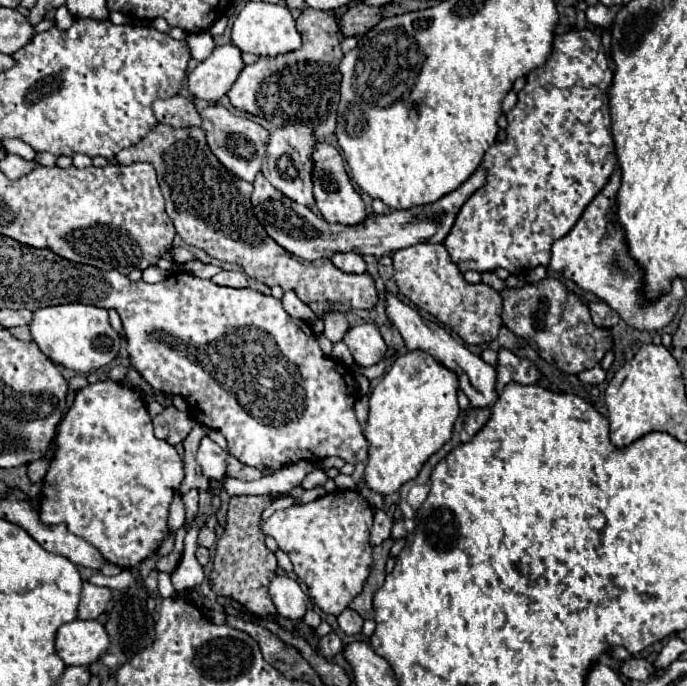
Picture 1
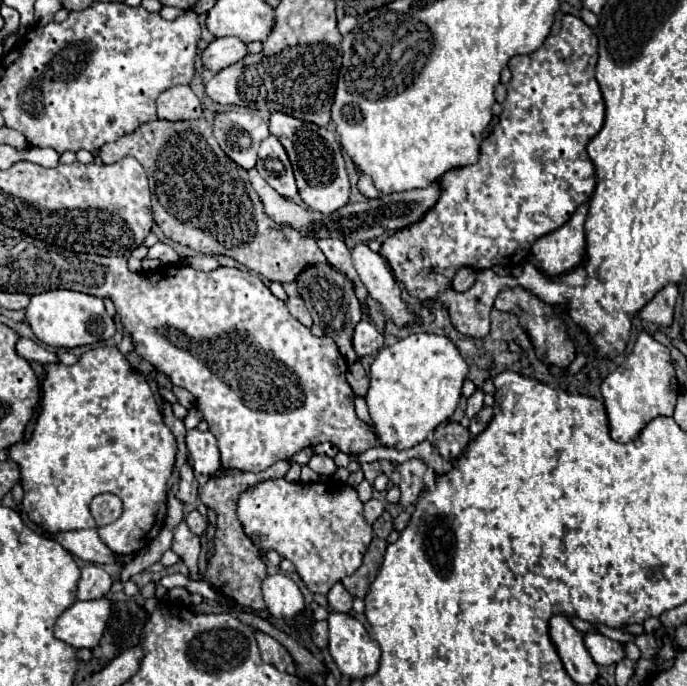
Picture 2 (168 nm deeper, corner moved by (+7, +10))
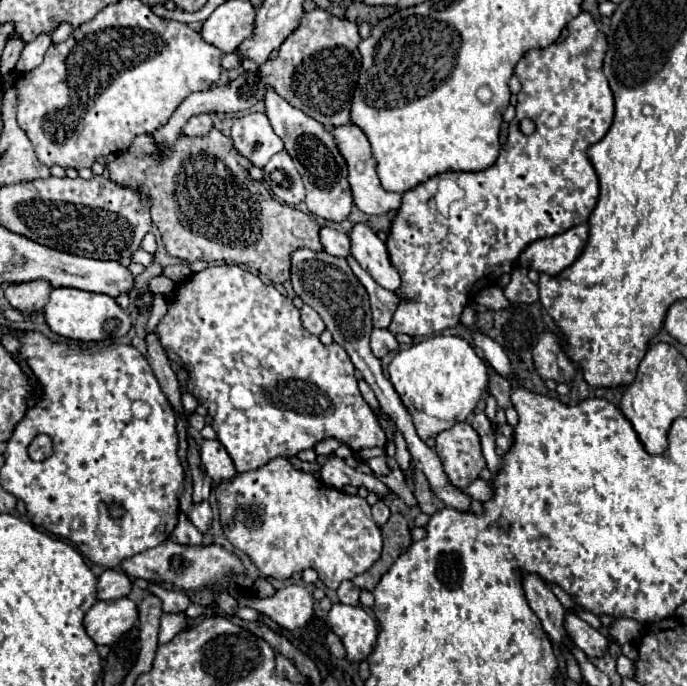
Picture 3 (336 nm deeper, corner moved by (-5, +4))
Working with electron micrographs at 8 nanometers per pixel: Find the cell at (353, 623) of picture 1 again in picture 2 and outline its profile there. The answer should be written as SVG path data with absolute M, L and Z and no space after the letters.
M336 582L328 592L328 604L336 612L350 612L352 610L352 596L342 586L342 582Z

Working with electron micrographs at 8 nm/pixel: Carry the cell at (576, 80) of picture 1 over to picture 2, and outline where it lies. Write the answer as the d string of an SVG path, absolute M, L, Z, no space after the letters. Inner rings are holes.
M564 14L562 16L562 28L556 36L548 36L544 40L544 44L534 50L532 54L524 54L524 56L512 56L512 60L508 62L508 68L512 72L512 80L506 84L508 88L508 96L506 100L502 102L502 114L500 114L500 124L494 128L494 132L482 142L482 152L480 152L480 160L476 164L470 164L470 166L460 166L460 168L452 168L448 172L444 172L440 178L438 178L438 184L440 184L440 200L416 222L416 224L410 224L408 228L402 228L400 232L394 232L390 236L384 238L382 242L382 248L380 248L380 254L388 260L396 280L400 280L408 294L410 296L420 296L420 298L436 298L442 290L446 290L450 284L452 284L452 278L454 274L458 272L458 268L474 268L474 270L486 270L486 268L492 268L496 264L502 264L506 268L514 268L514 266L520 266L524 264L528 252L530 252L530 246L544 234L560 228L562 224L566 224L572 216L572 212L576 212L576 208L580 204L584 204L592 192L594 192L594 186L596 186L596 174L594 174L594 166L586 154L586 144L600 132L602 124L604 124L604 100L602 100L602 92L600 92L600 86L596 82L596 76L594 76L594 68L596 68L596 60L598 60L598 38L594 36L594 32L590 30L588 24L582 22L580 16L574 16L574 14ZM416 264L422 266L422 270L416 270Z

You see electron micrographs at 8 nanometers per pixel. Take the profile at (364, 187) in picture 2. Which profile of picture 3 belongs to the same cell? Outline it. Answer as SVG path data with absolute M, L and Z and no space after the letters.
M348 124L348 126L338 126L338 128L330 128L330 132L334 134L338 146L340 146L340 152L344 154L346 162L348 162L348 168L350 168L350 174L348 174L348 182L350 182L350 188L352 188L352 196L354 196L354 204L366 212L366 214L386 214L390 210L398 210L400 204L402 204L402 196L400 194L394 194L394 192L386 192L382 186L380 186L380 180L378 180L378 174L376 174L376 162L372 158L372 152L370 152L370 142L366 138L366 134L354 126L354 124Z

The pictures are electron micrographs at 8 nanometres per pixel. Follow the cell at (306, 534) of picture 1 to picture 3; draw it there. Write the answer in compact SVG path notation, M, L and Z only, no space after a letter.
M276 458L268 462L268 466L248 474L236 474L236 478L218 486L216 498L226 538L252 558L262 576L284 580L308 566L318 572L318 578L326 588L338 590L340 582L364 574L382 554L382 534L372 520L370 504L360 496L350 496L342 490L324 486L324 482L316 480L312 474L294 470L288 458Z

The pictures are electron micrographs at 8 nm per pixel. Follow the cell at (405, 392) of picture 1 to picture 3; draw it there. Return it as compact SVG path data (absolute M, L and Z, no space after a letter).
M440 334L430 336L406 350L400 350L390 366L388 376L402 404L412 416L414 428L422 440L464 422L488 384L488 366L464 338Z

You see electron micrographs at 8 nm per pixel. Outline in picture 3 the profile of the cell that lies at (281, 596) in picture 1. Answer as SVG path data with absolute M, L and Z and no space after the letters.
M290 584L282 590L278 590L272 598L260 600L257 596L242 597L237 599L237 602L240 607L254 608L254 610L270 616L274 622L278 622L286 630L302 628L314 612L312 594L300 584Z

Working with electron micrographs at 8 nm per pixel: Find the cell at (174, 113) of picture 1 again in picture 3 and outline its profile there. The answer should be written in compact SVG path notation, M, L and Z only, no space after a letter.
M196 114L186 122L182 132L186 136L204 136L204 134L208 134L210 128L212 128L212 118L208 114Z

